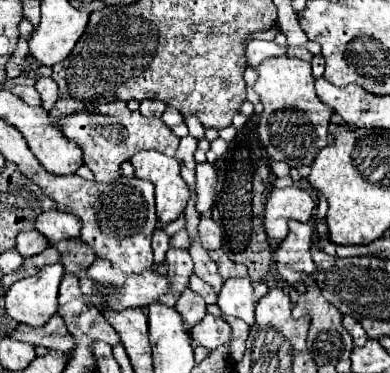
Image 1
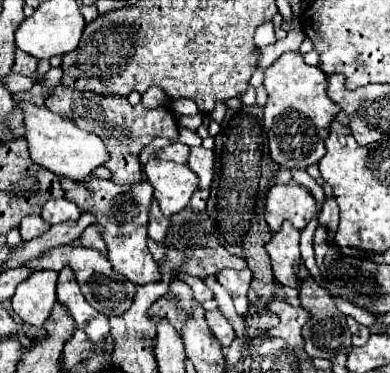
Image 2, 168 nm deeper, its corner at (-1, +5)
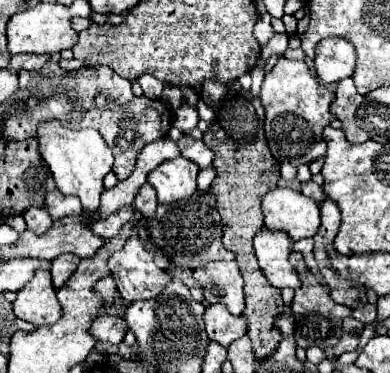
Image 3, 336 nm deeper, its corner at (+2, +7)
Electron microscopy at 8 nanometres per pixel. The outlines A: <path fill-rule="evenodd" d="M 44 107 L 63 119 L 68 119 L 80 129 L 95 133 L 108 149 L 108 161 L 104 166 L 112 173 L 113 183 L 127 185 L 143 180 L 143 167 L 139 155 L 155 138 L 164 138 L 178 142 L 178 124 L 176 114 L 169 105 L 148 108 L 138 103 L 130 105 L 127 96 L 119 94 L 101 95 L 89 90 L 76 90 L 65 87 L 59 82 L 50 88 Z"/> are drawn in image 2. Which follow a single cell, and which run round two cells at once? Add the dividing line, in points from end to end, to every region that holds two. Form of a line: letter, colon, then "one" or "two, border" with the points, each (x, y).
A: one

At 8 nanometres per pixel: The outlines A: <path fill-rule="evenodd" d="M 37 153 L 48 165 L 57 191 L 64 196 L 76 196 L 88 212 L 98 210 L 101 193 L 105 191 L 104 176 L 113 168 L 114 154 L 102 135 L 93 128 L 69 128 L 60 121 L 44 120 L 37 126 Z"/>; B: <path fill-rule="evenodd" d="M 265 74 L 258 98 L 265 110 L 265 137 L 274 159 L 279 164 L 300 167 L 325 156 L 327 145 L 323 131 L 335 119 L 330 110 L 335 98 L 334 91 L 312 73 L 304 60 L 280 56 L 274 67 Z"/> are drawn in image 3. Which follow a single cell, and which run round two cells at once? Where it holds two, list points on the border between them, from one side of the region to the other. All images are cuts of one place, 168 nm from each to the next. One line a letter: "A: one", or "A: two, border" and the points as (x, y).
A: one
B: one

